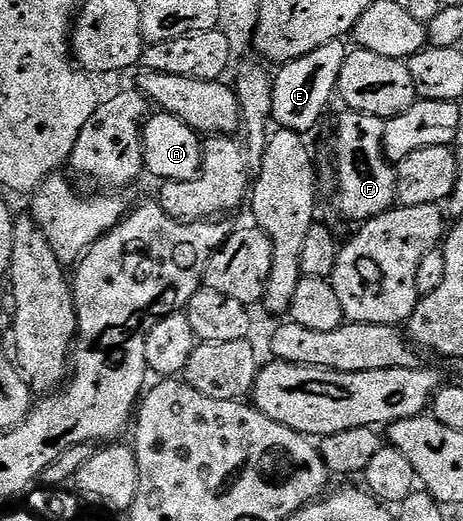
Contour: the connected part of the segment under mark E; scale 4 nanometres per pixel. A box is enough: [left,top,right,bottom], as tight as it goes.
[273,40,347,135]

